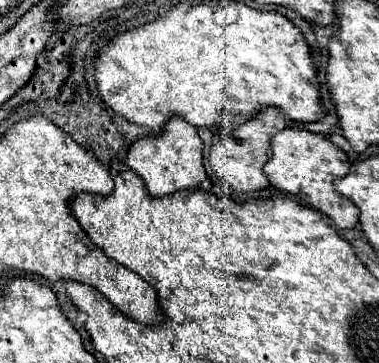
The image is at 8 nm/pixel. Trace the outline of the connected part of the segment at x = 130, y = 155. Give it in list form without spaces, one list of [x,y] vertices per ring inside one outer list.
[[[175,116],[165,124],[161,136],[147,136],[137,142],[127,152],[125,164],[145,182],[149,196],[163,198],[179,190],[195,190],[207,178],[203,168],[203,142],[197,134],[197,128],[187,124],[183,118]]]

